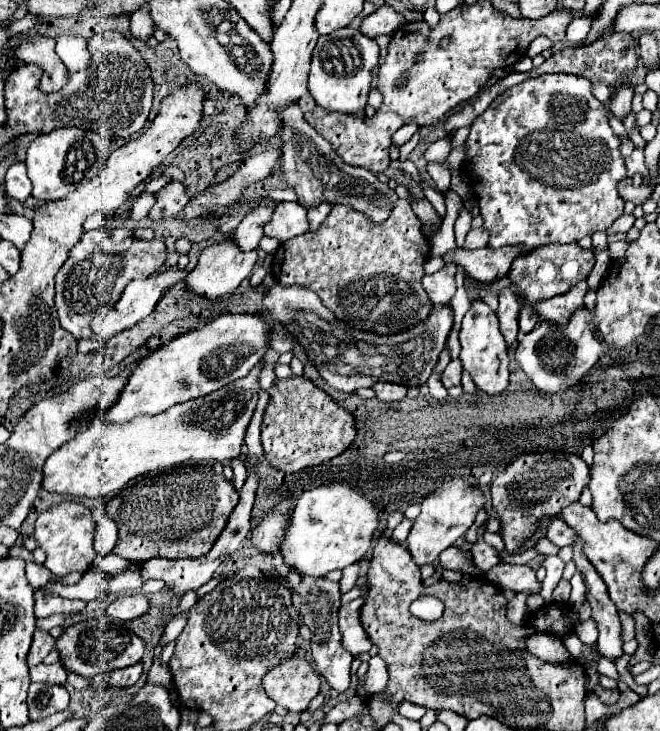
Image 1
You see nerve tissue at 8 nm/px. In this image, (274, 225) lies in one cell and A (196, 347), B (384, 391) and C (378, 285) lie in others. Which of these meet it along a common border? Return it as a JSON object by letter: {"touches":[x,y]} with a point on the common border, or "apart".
{"A":"apart","B":"apart","C":{"touches":[294,237]}}

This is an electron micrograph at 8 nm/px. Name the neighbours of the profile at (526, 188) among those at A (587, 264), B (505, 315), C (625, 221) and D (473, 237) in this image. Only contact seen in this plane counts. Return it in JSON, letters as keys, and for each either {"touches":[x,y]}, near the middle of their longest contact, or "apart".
{"A":{"touches":[551,243]},"B":"apart","C":{"touches":[614,221]},"D":{"touches":[487,234]}}

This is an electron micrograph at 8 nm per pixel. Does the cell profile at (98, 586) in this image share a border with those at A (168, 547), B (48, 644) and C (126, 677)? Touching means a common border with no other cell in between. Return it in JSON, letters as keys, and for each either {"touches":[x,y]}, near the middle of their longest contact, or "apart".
{"A":"apart","B":"apart","C":"apart"}

